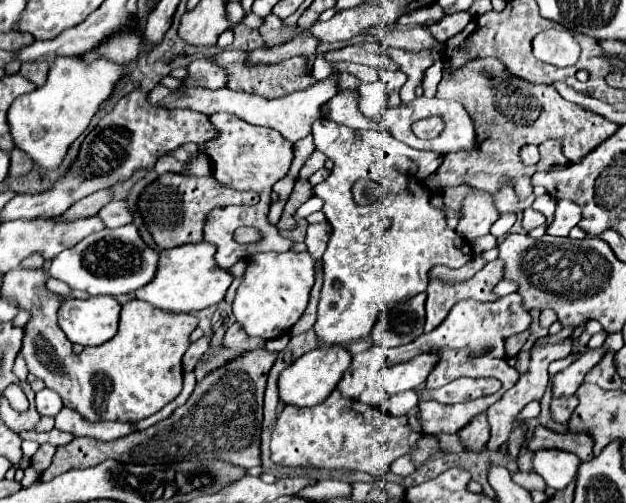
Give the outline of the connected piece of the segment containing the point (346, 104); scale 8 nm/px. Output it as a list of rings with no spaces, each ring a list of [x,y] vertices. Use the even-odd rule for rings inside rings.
[[[357,91],[337,93],[327,103],[327,109],[329,109],[329,119],[333,119],[341,125],[347,125],[351,129],[379,129],[379,131],[385,131],[385,127],[379,127],[371,119],[361,115],[361,111],[357,107]]]

